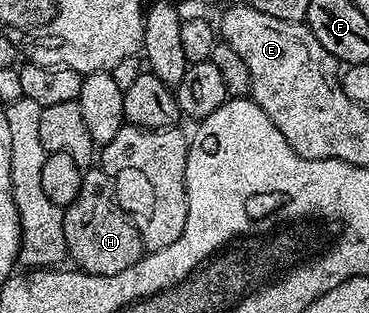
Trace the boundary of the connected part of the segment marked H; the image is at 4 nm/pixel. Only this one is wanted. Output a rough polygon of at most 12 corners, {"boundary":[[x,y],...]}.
{"boundary":[[99,167],[64,209],[68,257],[118,275],[146,252]]}

